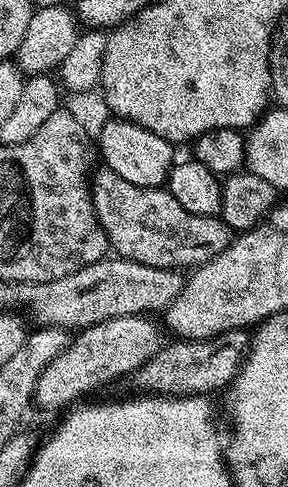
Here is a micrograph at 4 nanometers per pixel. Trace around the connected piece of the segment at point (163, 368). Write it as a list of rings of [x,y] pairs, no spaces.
[[[247,329],[231,330],[213,338],[176,340],[173,343],[173,346],[161,345],[157,354],[146,360],[142,368],[132,371],[130,383],[136,392],[148,396],[191,398],[209,396],[215,390],[223,391],[232,385],[233,378],[240,371],[250,345],[250,334]]]

